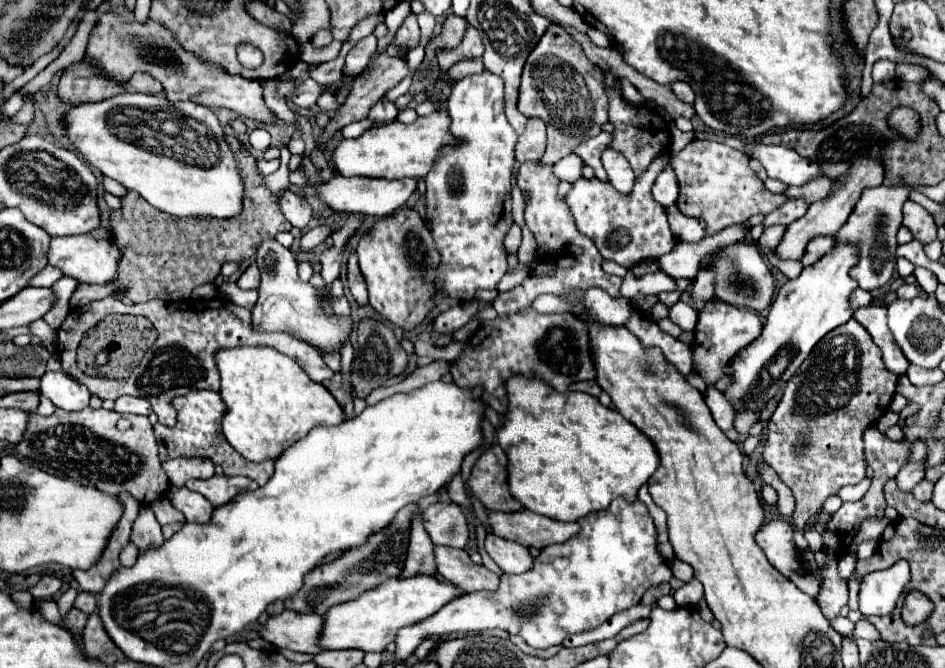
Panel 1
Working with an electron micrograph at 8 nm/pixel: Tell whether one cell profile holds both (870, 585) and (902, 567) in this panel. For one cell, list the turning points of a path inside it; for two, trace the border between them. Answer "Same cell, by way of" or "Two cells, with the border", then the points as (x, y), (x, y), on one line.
Same cell, by way of (871, 583)

